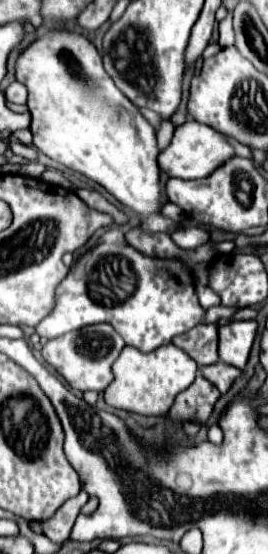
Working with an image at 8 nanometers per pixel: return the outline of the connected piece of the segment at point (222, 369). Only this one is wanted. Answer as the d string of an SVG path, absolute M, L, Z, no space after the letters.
M218 361L218 363L214 363L214 365L200 367L200 373L202 373L202 377L206 377L212 385L216 385L220 393L226 393L226 391L230 389L230 385L234 383L234 379L240 375L240 369L224 363L224 361Z

